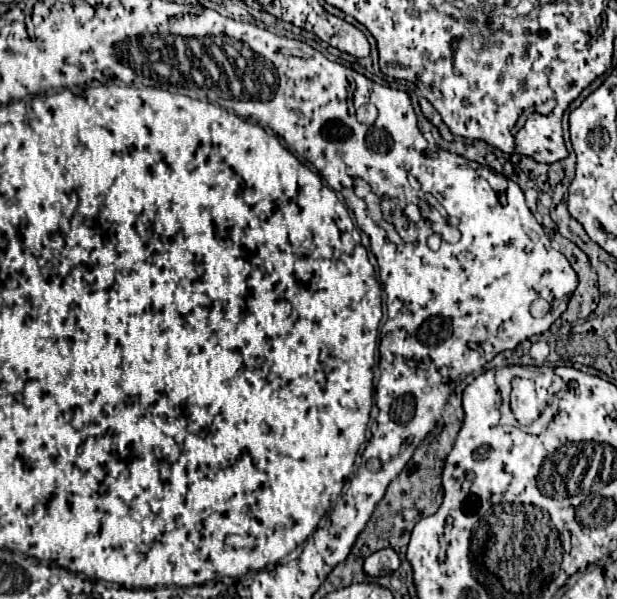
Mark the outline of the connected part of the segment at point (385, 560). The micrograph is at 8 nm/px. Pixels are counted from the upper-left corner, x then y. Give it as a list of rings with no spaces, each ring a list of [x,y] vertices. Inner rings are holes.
[[[391,548],[371,554],[363,564],[363,570],[367,576],[389,576],[397,568],[399,568],[399,556]]]

